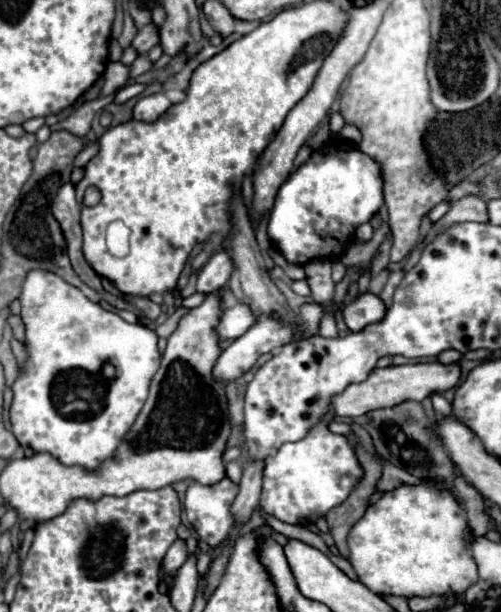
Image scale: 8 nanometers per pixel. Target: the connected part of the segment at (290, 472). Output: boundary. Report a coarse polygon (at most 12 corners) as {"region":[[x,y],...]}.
{"region":[[325,422],[267,458],[259,506],[311,526],[363,468]]}

